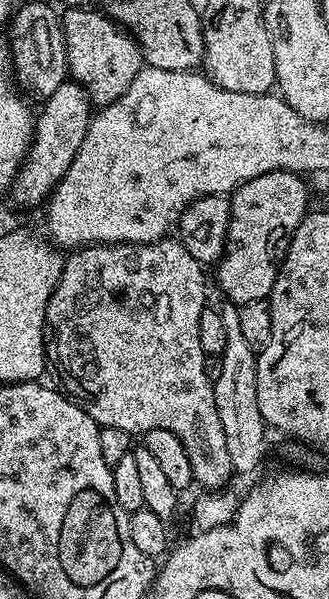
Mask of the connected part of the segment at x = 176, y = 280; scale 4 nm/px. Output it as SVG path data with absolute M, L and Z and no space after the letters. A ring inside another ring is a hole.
M164 239L161 241L150 241L149 243L137 243L136 245L129 245L120 243L118 245L85 245L74 251L66 254L63 262L63 270L59 276L57 287L53 291L53 295L47 304L47 324L46 328L49 330L49 340L46 342L47 356L53 369L59 372L59 377L63 380L62 388L65 390L68 397L80 405L87 414L93 418L100 427L121 427L121 431L132 435L142 435L153 431L154 429L164 429L165 431L173 431L173 435L177 435L177 439L181 439L181 443L185 443L185 451L189 451L189 463L193 466L193 482L198 488L203 491L218 491L228 484L227 481L233 477L235 468L229 459L229 447L225 443L225 431L221 431L221 418L217 415L217 403L215 402L215 387L212 381L205 375L205 354L201 347L201 338L197 336L197 323L201 323L201 311L208 308L209 301L207 301L207 285L203 282L204 266L197 259L193 259L193 255L189 255L189 251L185 251L185 247L177 239Z

